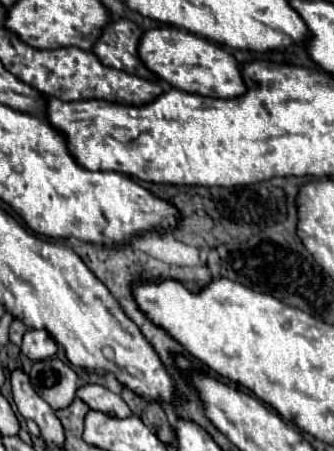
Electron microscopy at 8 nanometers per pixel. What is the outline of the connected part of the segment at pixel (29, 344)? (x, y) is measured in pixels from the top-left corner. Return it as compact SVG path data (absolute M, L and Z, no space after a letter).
M27 330L23 336L21 352L31 360L45 360L55 356L57 344L49 338L47 330Z

